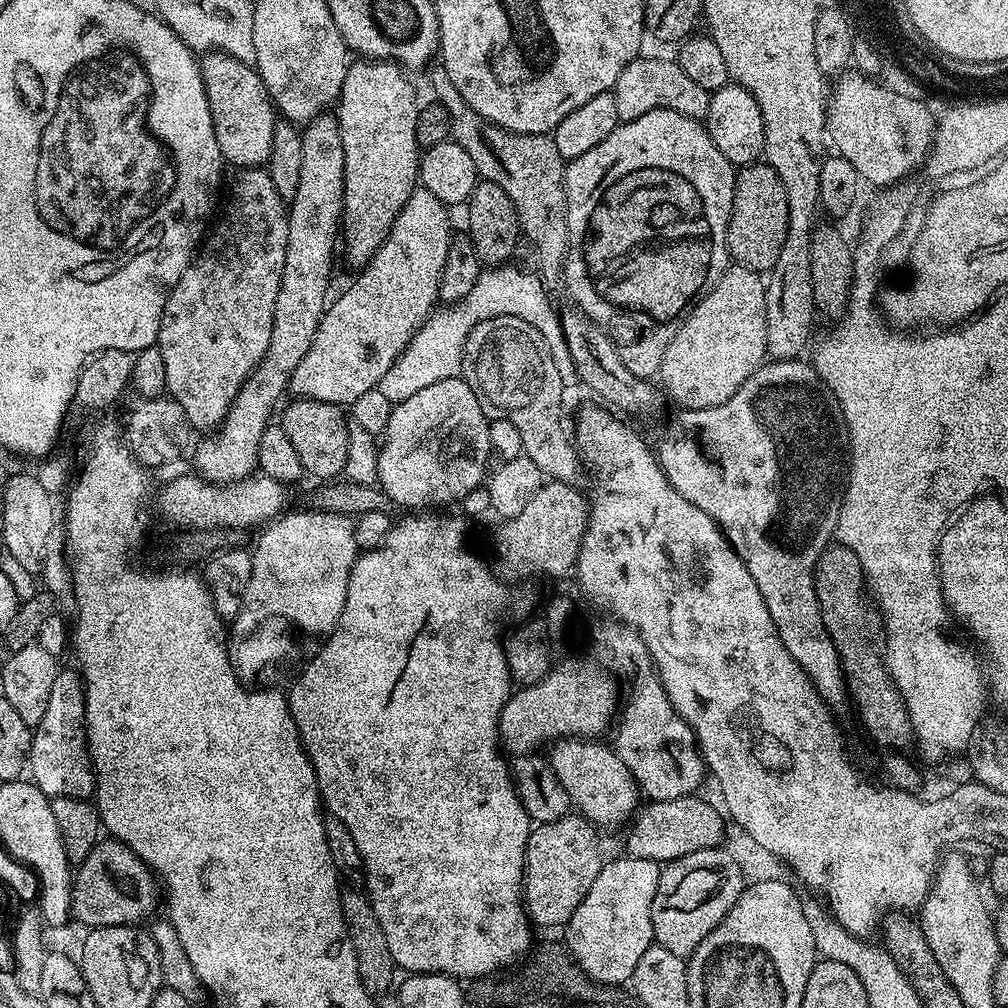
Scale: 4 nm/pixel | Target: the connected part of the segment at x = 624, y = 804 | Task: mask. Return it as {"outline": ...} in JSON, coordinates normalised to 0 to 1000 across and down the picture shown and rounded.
{"outline":[[[574,732],[554,734],[547,739],[548,747],[543,747],[542,753],[547,758],[554,776],[562,780],[562,788],[574,809],[580,810],[596,822],[611,821],[614,817],[622,818],[628,813],[636,797],[637,787],[632,782],[631,773],[627,771],[625,764],[621,764],[617,752],[613,752],[610,741],[603,739],[602,742],[595,737],[599,736]]]}

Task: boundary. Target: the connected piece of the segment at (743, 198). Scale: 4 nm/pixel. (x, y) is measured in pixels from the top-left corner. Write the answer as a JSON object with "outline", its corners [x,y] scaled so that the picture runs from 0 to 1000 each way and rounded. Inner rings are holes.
{"outline":[[[760,161],[735,166],[730,172],[728,200],[722,217],[722,253],[733,265],[761,271],[776,252],[782,227],[780,185]]]}

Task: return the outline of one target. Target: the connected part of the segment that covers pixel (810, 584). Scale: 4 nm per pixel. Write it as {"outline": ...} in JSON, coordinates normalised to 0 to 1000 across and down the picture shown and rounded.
{"outline":[[[794,355],[789,357],[763,356],[750,365],[748,371],[744,371],[744,375],[740,375],[740,379],[736,379],[736,383],[732,383],[732,387],[728,387],[728,391],[724,391],[724,395],[720,395],[720,399],[703,405],[681,405],[672,408],[672,413],[664,419],[660,429],[656,431],[655,438],[649,440],[649,447],[665,482],[669,482],[669,486],[673,486],[673,490],[677,490],[677,494],[681,494],[681,498],[688,498],[688,502],[692,502],[692,506],[696,506],[702,511],[718,529],[722,539],[726,541],[726,545],[736,554],[740,565],[744,565],[744,573],[748,573],[748,577],[760,597],[760,605],[764,605],[764,613],[768,613],[772,633],[776,633],[776,641],[780,641],[780,645],[784,645],[784,653],[788,653],[788,657],[792,657],[792,661],[802,670],[804,677],[812,685],[812,688],[821,697],[822,703],[830,704],[829,702],[835,701],[837,697],[839,699],[842,697],[841,677],[837,673],[831,645],[815,617],[815,605],[810,592],[810,559],[814,550],[826,539],[829,531],[829,519],[833,509],[833,500],[837,496],[837,485],[843,459],[841,423],[837,420],[837,412],[834,411],[833,403],[829,400],[825,388],[813,378],[813,373],[805,360],[798,358],[797,361],[796,358],[797,356]]]}

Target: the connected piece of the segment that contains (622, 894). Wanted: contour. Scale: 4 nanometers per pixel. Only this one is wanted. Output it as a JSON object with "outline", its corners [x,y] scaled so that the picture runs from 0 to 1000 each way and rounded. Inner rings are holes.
{"outline":[[[616,847],[612,853],[604,852],[599,861],[589,871],[589,879],[585,879],[585,887],[577,891],[577,899],[569,903],[562,918],[563,938],[562,943],[571,953],[572,958],[587,972],[604,978],[618,978],[626,973],[629,958],[633,958],[633,950],[641,946],[641,942],[649,936],[647,931],[647,896],[653,883],[653,871],[656,858],[649,853]]]}

